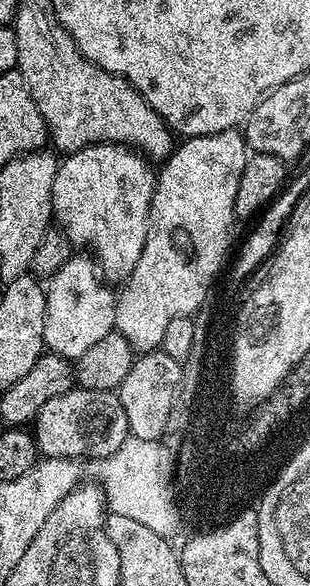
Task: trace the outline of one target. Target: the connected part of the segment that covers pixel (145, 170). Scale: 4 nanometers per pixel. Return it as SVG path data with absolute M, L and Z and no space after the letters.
M114 143L86 145L59 162L51 200L54 220L72 246L88 245L92 249L99 272L108 282L126 282L141 259L157 180L156 170L151 168L152 162L142 153Z

